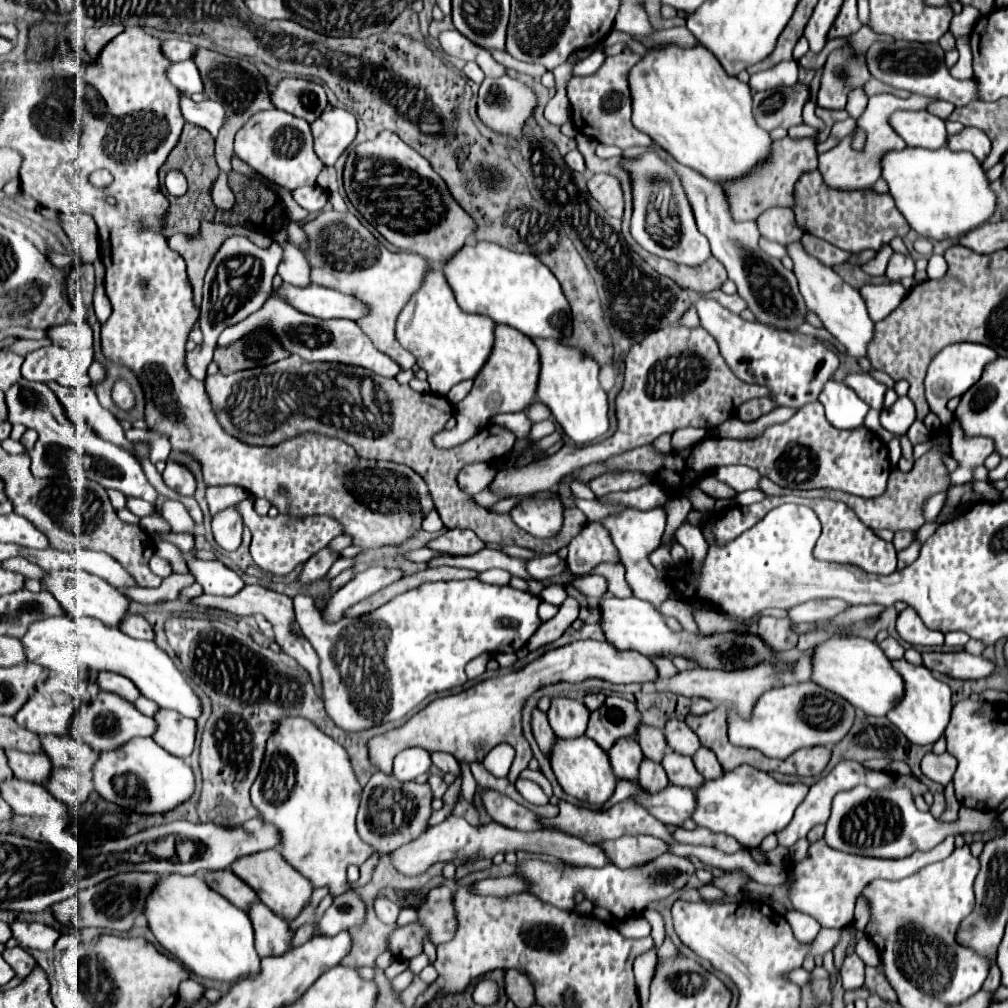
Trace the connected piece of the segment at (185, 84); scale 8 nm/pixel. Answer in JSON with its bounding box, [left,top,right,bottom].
[166,60,204,94]

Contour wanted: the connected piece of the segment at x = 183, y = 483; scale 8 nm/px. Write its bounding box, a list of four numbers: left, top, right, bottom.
[162,458,196,496]

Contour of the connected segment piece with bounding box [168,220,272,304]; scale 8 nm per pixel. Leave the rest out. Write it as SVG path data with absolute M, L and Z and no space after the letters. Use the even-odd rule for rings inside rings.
M202 220L200 230L196 234L174 234L168 238L170 246L186 260L188 276L194 288L194 300L200 304L200 286L204 282L204 270L208 268L208 262L212 260L212 254L216 252L216 246L224 242L228 236L246 236L252 240L258 248L268 248L272 244L272 238L268 234L244 228L244 226L230 226L230 224L216 224Z

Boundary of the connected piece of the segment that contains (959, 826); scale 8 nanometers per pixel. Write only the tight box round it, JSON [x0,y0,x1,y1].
[824,786,1002,860]

